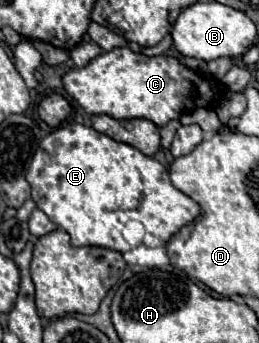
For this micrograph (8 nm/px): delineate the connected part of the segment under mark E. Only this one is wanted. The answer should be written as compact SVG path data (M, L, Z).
M65 123L41 141L31 161L27 181L31 185L31 197L37 207L71 235L73 247L97 245L125 253L131 251L131 245L123 237L132 238L142 234L145 234L143 245L165 247L169 239L181 231L181 227L195 221L201 213L201 207L191 197L171 185L167 169L157 159L147 157L139 149L127 143L119 143L79 123Z

